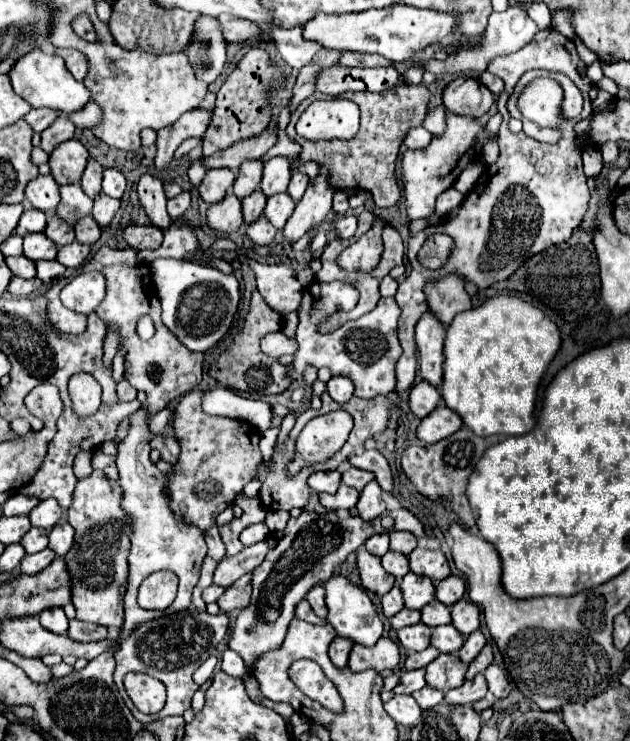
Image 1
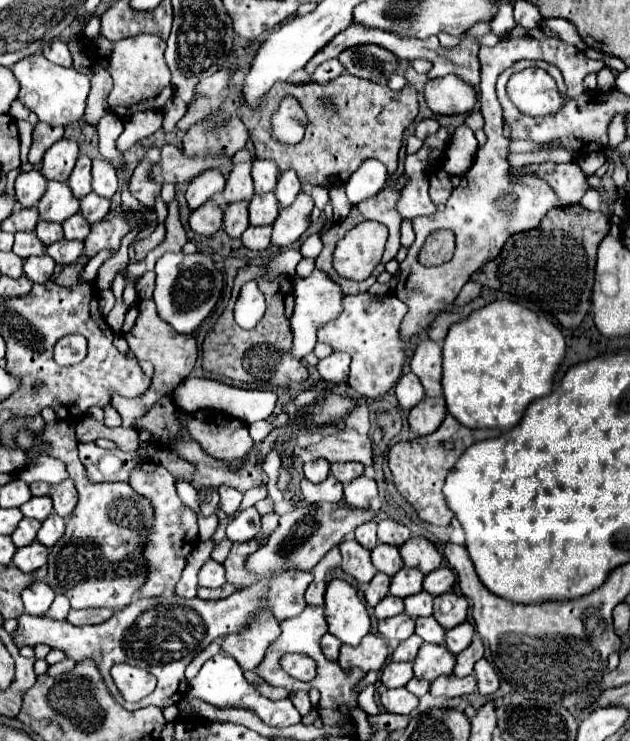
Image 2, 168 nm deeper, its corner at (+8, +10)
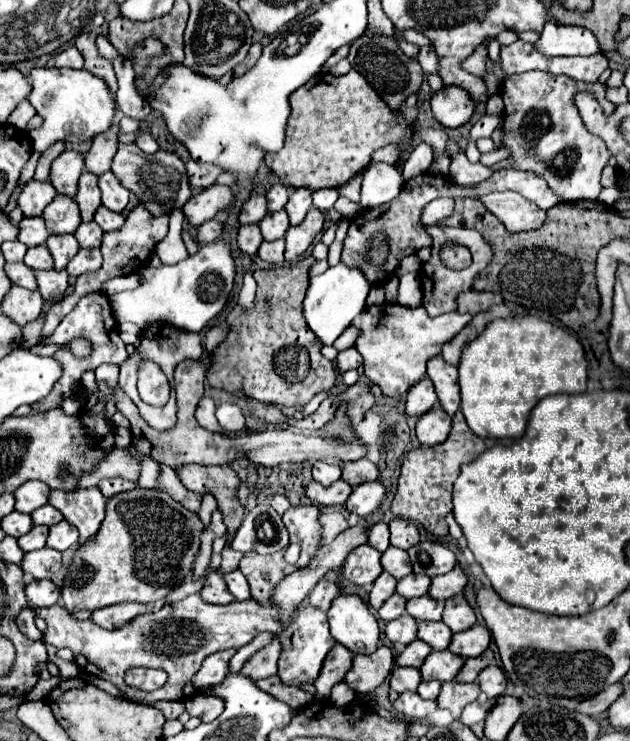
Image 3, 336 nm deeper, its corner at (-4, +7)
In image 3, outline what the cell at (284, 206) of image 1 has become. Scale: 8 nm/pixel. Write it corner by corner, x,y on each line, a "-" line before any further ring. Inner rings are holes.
286,211
268,213
268,215
260,221
260,231
262,231
262,235
264,235
266,241
282,239
288,227
290,227
290,225
288,225
288,215
286,215

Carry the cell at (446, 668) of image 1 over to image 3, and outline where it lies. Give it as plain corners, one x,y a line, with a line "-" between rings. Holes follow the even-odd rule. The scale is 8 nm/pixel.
444,649
444,651
432,651
424,665
420,667
420,675
424,681
452,681
458,671
462,669
464,659
460,659
460,655
452,655
452,651

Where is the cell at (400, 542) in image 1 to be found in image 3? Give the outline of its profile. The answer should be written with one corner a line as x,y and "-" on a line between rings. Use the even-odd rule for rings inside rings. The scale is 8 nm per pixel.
392,519
390,521
390,545
398,549
410,549
420,541
420,533
414,521

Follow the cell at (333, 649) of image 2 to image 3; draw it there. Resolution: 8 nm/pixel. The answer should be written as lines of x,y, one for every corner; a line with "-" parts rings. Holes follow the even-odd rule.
334,645
332,651
330,651
330,653
326,655
326,659
324,659
324,665
322,665
320,675
316,677
316,683
314,683
316,695
320,695
320,697
324,697
324,699
330,697
330,689
332,689
338,681
344,679
346,671
352,667
352,659
354,659
354,655
352,655
346,647

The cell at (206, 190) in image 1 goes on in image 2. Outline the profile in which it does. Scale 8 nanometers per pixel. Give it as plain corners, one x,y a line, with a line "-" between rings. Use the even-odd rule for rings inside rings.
206,170
202,172
200,176
196,176
188,190
186,190
186,200
188,200
188,206
190,210
196,210
200,208
206,200
210,200
216,192
224,190
224,184
226,184
226,178
222,176
220,170

